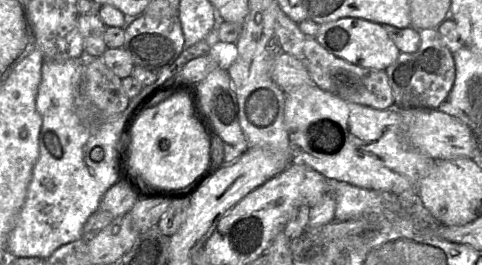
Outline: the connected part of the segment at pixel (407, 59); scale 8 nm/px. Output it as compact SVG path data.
M437 28L423 29L420 46L413 53L400 52L398 58L387 69L388 81L397 110L412 108L439 108L448 98L456 78L453 53L443 44Z

